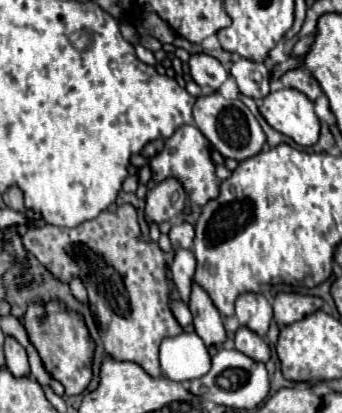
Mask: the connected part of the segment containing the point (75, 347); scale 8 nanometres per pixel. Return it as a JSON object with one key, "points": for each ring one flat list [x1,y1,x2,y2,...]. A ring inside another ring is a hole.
{"points":[[48,300,28,304,22,322,46,372,66,388,68,396,82,394,92,382,92,360,96,350,96,342,92,340,82,314,62,308,58,300]]}

